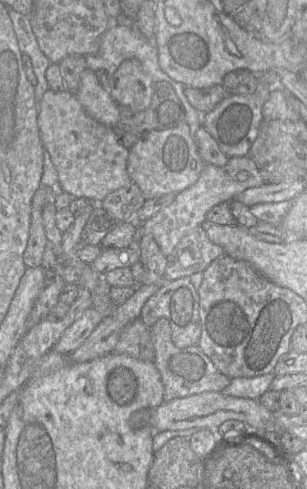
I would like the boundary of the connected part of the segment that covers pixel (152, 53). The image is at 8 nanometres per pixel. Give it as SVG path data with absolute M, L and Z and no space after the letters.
M114 18L113 24L110 25L101 37L100 49L97 54L84 56L87 68L96 72L105 70L112 75L119 65L126 59L136 59L141 65L143 71L149 76L153 83L165 81L169 83L180 100L184 112L185 122L189 126L191 136L202 126L202 114L197 112L189 103L184 95L184 85L170 78L160 67L158 61L158 49L153 39L144 37L134 23L134 18Z

